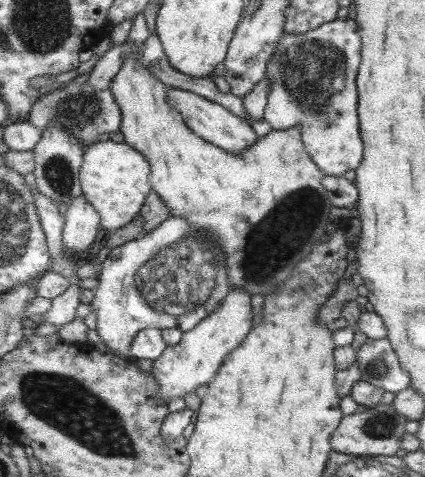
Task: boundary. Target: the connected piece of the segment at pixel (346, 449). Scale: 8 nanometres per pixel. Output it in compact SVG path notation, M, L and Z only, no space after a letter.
M377 403L365 412L355 411L345 415L339 426L332 432L329 444L332 450L352 456L394 456L402 447L401 438L404 438L406 418L393 408L393 404Z

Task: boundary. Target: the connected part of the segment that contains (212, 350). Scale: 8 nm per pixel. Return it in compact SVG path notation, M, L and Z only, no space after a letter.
M233 288L228 295L225 295L217 312L212 312L212 315L201 320L192 330L183 333L175 346L166 345L163 352L152 360L152 376L160 385L157 400L165 404L172 398L181 398L187 392L193 392L197 386L209 384L229 352L239 347L247 338L247 332L250 332L249 326L251 326L249 292L241 288Z

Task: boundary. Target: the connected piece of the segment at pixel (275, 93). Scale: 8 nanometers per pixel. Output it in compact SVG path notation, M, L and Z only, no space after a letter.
M337 19L321 24L300 35L284 33L277 46L276 54L269 59L264 78L269 82L267 103L262 118L273 130L285 130L299 126L304 148L324 176L342 176L347 170L355 170L361 160L361 141L358 131L357 91L355 78L359 66L361 39L356 21Z

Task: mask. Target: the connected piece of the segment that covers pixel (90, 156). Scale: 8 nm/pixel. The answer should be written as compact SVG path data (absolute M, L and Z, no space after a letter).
M107 139L86 146L78 180L82 196L100 216L100 227L110 231L126 227L139 213L151 191L151 165L132 146Z

